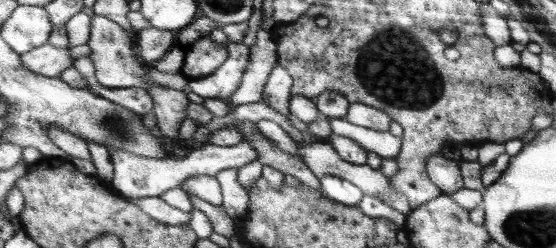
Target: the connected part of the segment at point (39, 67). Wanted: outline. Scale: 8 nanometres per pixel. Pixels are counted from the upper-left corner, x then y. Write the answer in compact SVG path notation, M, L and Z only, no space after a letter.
M49 42L22 56L23 68L33 74L48 76L49 79L60 78L73 67L71 49L72 47L57 48Z

